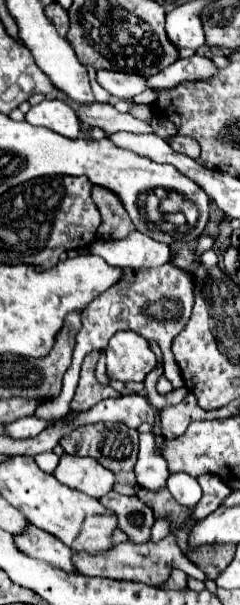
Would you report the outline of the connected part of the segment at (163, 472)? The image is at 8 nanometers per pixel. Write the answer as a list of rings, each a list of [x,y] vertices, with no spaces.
[[[140,434],[140,454],[138,462],[134,466],[136,480],[142,488],[148,490],[158,490],[166,486],[166,478],[170,476],[166,462],[162,456],[154,454],[154,434]]]

